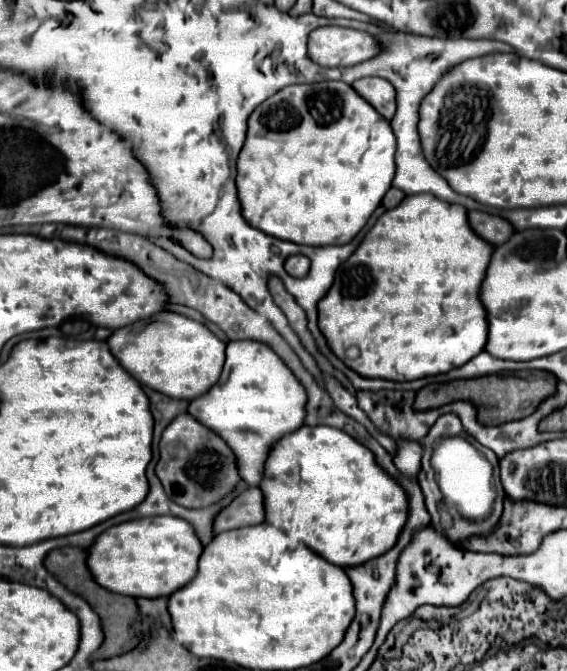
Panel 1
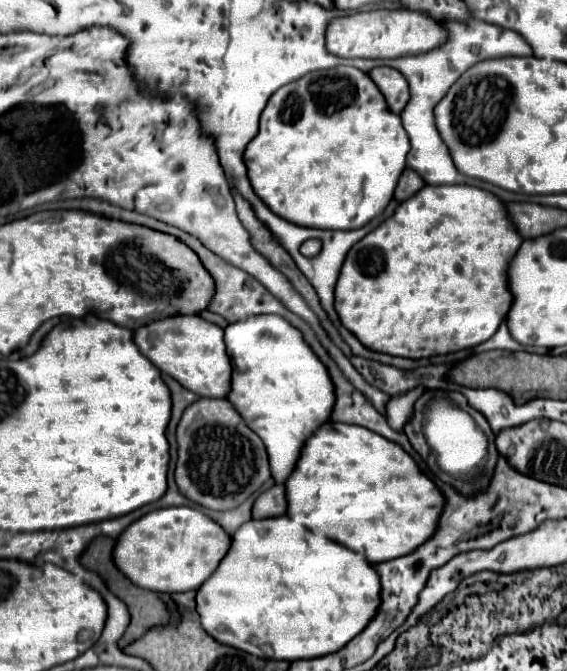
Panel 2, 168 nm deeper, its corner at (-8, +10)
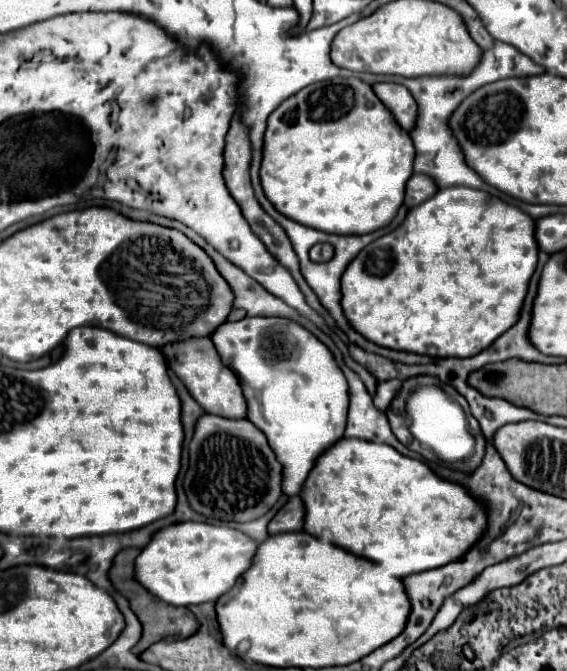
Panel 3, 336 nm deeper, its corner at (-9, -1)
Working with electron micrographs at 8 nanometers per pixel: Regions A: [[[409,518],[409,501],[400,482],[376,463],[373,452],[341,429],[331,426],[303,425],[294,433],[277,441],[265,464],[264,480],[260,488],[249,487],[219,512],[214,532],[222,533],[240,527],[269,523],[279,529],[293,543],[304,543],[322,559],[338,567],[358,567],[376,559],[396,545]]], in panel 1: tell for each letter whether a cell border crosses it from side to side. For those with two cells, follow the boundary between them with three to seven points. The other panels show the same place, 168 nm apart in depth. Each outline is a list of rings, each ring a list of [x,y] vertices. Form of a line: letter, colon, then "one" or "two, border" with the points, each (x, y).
A: two, border (260, 488), (264, 504), (263, 522)

